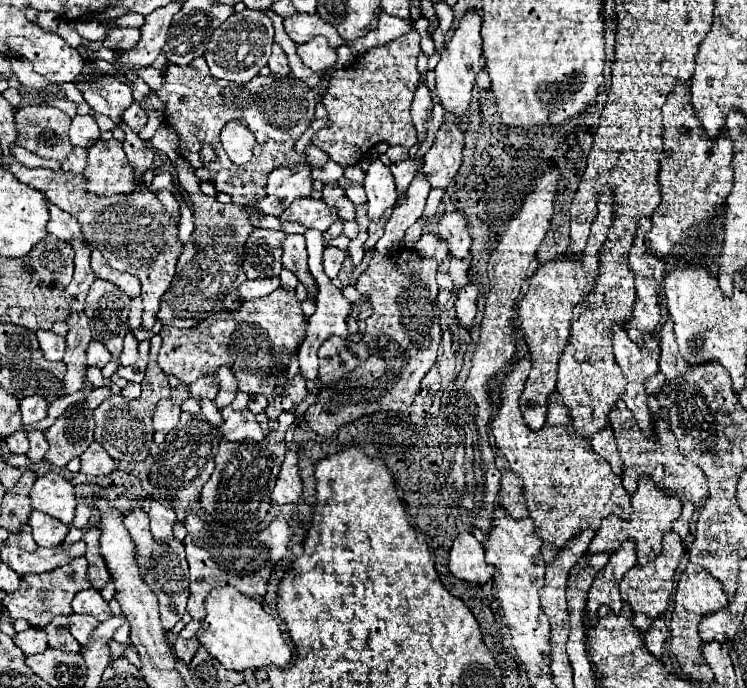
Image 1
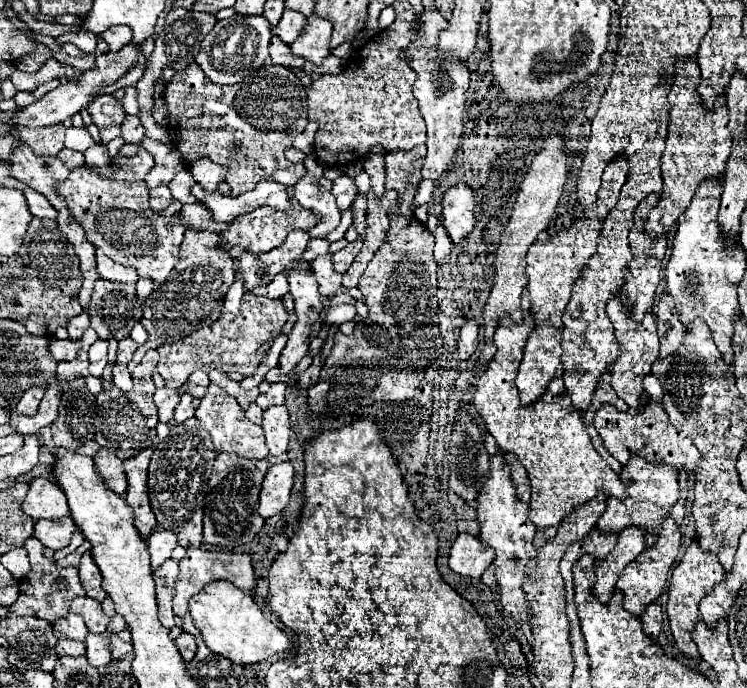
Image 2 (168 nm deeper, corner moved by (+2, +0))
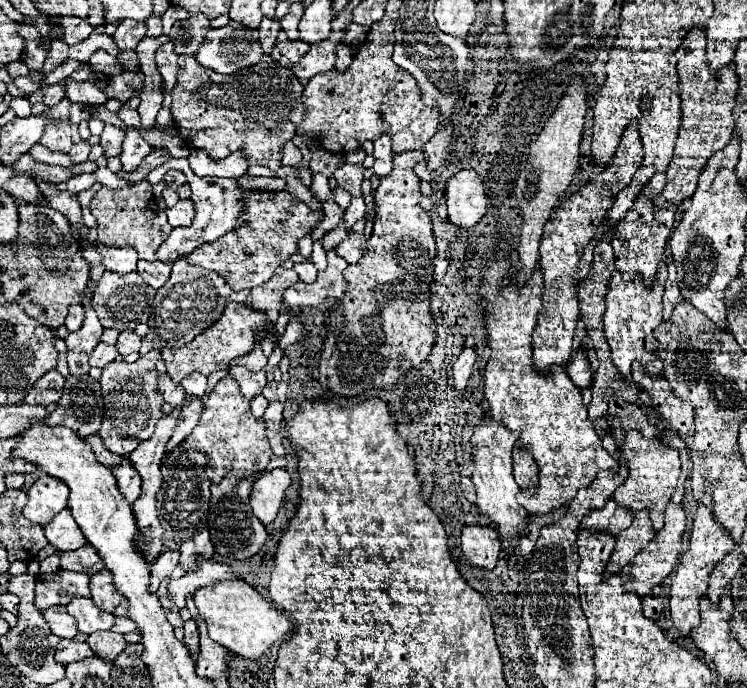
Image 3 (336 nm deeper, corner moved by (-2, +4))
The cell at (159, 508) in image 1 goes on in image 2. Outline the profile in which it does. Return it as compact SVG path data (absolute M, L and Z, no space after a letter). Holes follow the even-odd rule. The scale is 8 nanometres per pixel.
M156 529L148 537L148 551L150 551L150 557L152 557L152 571L162 567L162 563L172 555L174 547L178 547L178 537L174 533L166 533L162 529Z

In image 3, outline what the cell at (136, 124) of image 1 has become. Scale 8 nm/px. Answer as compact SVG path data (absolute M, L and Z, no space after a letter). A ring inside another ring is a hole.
M128 127L126 137L124 137L124 145L122 145L122 155L120 155L122 169L134 171L150 151L152 151L152 147L146 143L142 133L134 127Z

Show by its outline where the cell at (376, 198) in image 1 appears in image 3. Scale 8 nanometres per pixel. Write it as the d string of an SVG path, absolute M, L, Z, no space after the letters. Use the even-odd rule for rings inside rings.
M382 135L378 141L374 141L374 173L378 177L384 177L390 173L392 169L392 149L390 149L390 137L388 135Z

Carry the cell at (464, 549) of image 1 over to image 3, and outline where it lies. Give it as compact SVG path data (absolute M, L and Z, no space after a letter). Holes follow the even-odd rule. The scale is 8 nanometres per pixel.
M464 527L462 529L462 553L474 567L494 569L498 561L498 553L502 549L498 535L492 527Z

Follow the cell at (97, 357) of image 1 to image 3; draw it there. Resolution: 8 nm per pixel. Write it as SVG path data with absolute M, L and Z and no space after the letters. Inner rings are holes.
M98 343L96 345L96 349L92 351L92 355L90 355L90 365L92 367L104 367L104 365L108 365L110 361L114 361L114 357L118 355L118 349L116 347L112 347L112 345L106 345L106 343Z

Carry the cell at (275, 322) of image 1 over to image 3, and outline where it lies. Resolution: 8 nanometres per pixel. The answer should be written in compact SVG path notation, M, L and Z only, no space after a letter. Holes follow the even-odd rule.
M228 303L222 317L220 317L220 321L216 321L202 335L194 337L190 343L186 343L180 349L162 349L162 359L168 367L168 377L174 383L180 383L192 371L208 375L212 371L228 369L232 359L250 353L256 345L260 345L266 351L266 355L270 357L272 349L276 347L276 331L274 329L266 331L266 325L272 325L272 323L266 319L266 315L262 311L258 311L254 307L248 307L248 305Z

